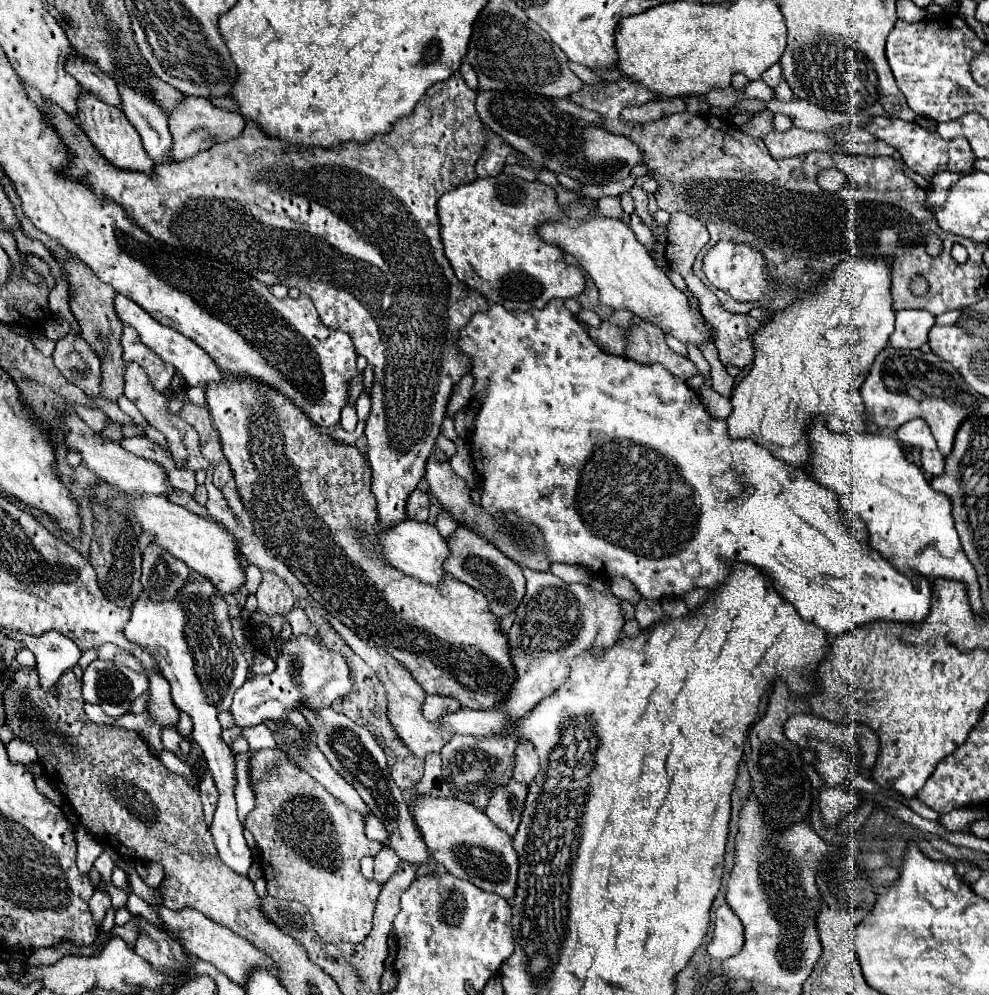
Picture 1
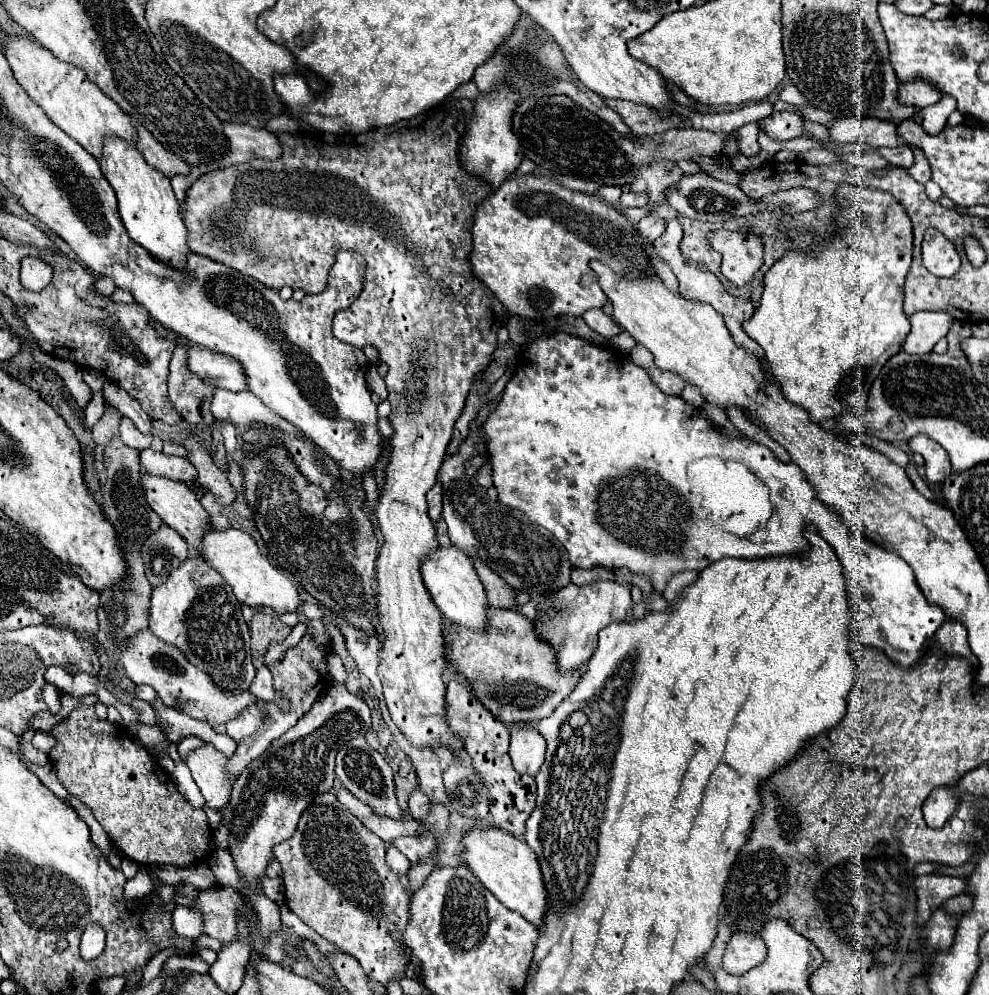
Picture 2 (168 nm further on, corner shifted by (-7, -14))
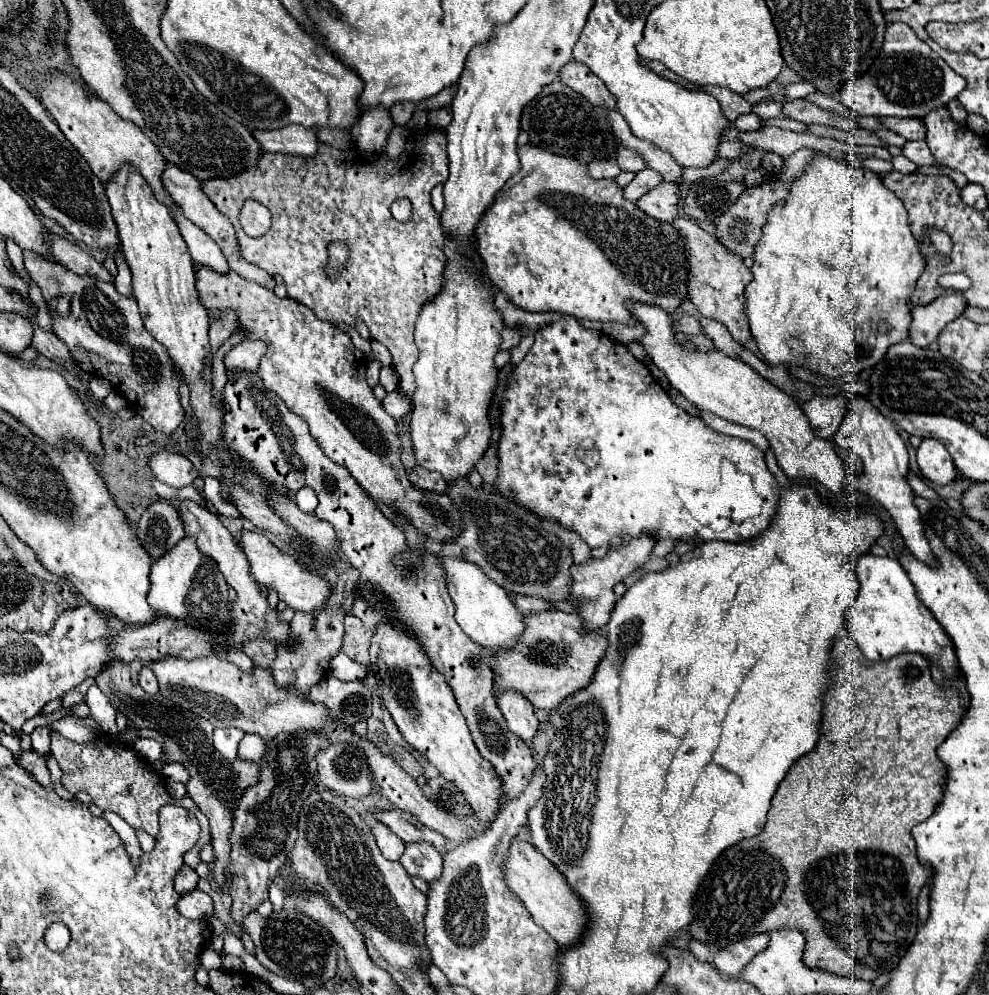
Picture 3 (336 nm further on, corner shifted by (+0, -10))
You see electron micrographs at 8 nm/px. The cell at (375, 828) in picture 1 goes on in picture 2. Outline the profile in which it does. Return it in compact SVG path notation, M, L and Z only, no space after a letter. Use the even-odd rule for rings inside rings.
M427 831L427 835L417 835L417 837L403 837L403 839L397 839L393 843L395 847L399 847L399 851L415 865L415 863L421 863L429 857L433 857L437 853L437 843L431 835L431 831Z

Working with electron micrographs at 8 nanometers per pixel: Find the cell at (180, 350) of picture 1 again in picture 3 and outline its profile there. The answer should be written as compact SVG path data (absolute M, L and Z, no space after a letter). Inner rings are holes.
M244 341L244 343L234 345L224 355L224 365L226 365L228 377L236 377L242 371L256 371L262 355L264 355L264 343Z

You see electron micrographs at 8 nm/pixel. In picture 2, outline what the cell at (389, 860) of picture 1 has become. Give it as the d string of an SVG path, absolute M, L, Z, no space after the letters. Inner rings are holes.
M387 847L387 863L399 875L405 875L409 871L409 867L411 867L409 859L397 847Z

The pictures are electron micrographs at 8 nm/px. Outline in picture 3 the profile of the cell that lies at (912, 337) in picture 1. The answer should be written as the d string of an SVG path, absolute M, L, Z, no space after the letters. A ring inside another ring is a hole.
M958 293L940 295L934 303L912 307L912 323L910 323L910 343L916 347L928 347L944 325L958 319L966 309L966 301Z

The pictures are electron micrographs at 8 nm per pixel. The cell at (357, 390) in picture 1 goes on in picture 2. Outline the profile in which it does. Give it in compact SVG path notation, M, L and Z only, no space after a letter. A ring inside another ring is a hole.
M373 365L373 367L369 369L369 373L367 373L367 383L369 383L369 389L371 389L373 393L377 393L381 399L387 399L385 381L383 381L383 377L377 373L377 367L375 367L375 365Z

